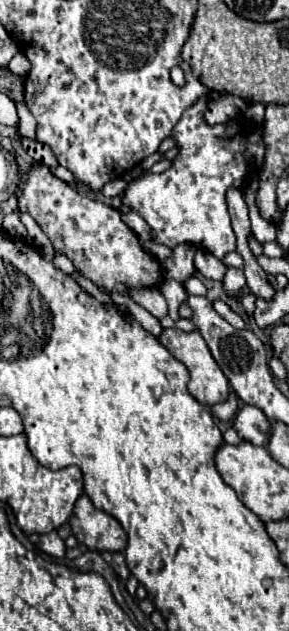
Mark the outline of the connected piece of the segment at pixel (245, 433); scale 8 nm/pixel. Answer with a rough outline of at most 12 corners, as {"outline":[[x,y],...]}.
{"outline":[[243,405],[233,419],[241,439],[269,441],[271,419],[259,407]]}

